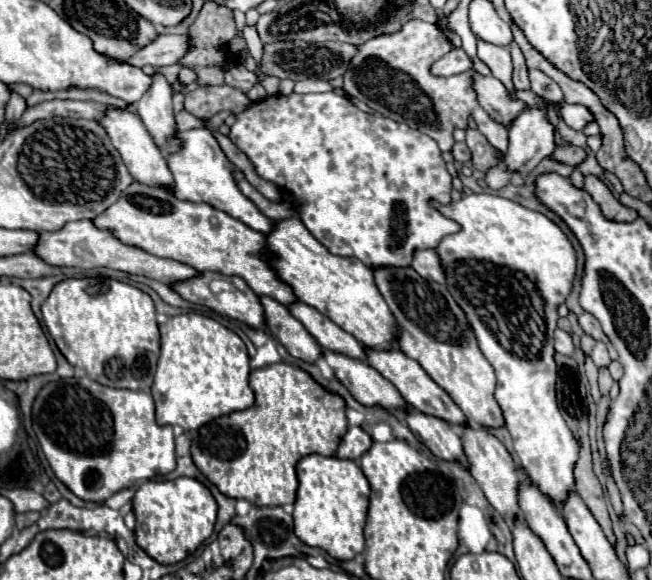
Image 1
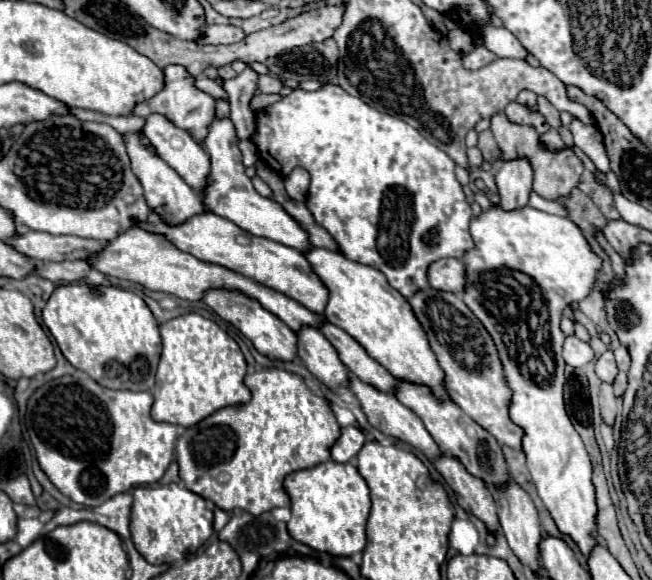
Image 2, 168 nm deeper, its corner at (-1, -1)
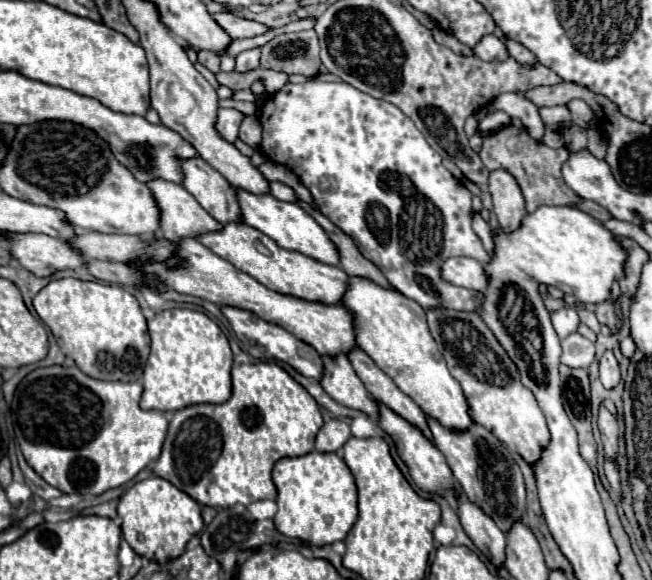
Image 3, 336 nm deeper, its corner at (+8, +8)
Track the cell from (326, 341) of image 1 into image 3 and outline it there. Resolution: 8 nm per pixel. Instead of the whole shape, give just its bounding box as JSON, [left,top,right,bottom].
[348,349,432,439]

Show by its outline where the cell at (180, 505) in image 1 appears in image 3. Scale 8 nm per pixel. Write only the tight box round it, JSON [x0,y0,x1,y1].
[118,475,204,563]

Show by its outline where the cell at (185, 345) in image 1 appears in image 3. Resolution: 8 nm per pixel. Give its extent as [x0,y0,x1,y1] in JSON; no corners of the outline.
[142,309,232,411]

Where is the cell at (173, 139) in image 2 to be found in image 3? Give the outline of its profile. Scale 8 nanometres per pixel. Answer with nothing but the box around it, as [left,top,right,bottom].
[182,157,242,223]

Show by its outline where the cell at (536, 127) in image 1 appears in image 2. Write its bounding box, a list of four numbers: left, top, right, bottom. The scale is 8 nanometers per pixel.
[495,158,533,210]

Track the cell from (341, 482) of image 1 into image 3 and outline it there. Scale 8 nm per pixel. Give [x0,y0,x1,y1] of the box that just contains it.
[272,451,358,545]

